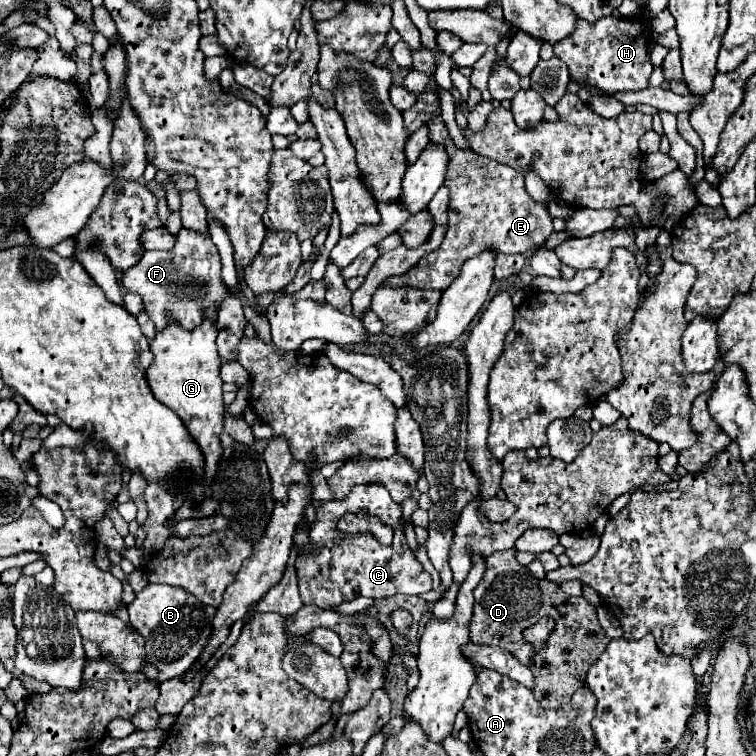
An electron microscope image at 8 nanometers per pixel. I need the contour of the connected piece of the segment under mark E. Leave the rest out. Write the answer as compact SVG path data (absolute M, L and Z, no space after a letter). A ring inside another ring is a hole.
M440 117L432 119L426 127L430 129L430 143L444 145L448 153L448 171L444 181L444 187L450 191L446 235L438 249L424 255L410 271L386 279L384 285L392 289L414 287L444 291L458 277L462 263L482 249L494 247L498 253L506 255L530 255L532 249L542 247L554 231L552 217L546 205L536 203L526 193L524 175L518 173L518 169L490 161L488 157L478 157L478 153L470 149L456 147Z

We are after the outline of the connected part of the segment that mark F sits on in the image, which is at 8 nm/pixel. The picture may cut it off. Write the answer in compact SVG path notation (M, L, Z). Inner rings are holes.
M182 227L176 235L176 245L170 251L146 251L134 267L122 273L120 283L126 291L138 293L144 299L144 309L156 329L166 327L168 313L186 329L194 329L202 321L202 315L214 319L220 303L226 297L220 267L220 255L214 243L204 235Z

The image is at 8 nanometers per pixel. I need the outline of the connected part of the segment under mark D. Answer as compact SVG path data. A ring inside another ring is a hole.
M514 549L498 551L490 557L486 557L486 573L478 587L474 589L474 617L470 621L470 641L474 645L496 645L506 651L510 651L520 663L524 663L534 673L534 697L536 701L546 709L560 709L564 703L570 703L572 693L584 685L588 667L598 659L598 655L606 649L608 639L604 635L604 629L598 623L596 609L584 599L584 597L570 597L560 587L548 579L536 579L528 573L524 565L520 565L514 559ZM552 617L556 621L554 631L546 639L544 647L540 651L534 651L534 647L524 639L522 631L532 627L538 619Z

